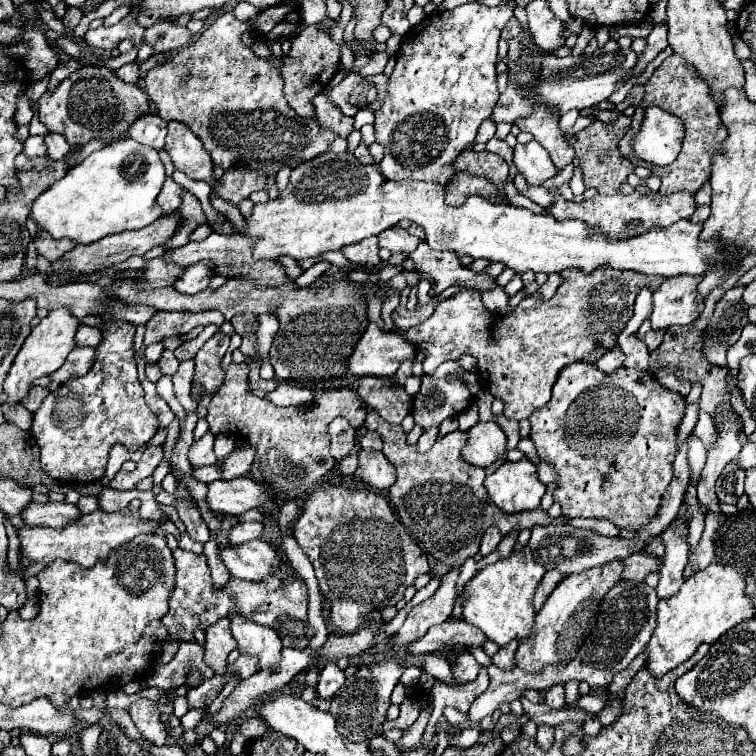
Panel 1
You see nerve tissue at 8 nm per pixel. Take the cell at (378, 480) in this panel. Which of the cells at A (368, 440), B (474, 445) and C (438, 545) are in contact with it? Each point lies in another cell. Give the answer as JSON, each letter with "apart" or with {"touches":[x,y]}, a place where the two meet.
{"A":{"touches":[369,449]},"B":"apart","C":{"touches":[394,468]}}

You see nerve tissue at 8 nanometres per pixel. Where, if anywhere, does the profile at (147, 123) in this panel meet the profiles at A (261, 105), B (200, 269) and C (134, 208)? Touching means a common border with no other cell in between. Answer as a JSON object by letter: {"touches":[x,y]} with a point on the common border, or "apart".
{"A":{"touches":[159,116]},"B":"apart","C":{"touches":[141,143]}}

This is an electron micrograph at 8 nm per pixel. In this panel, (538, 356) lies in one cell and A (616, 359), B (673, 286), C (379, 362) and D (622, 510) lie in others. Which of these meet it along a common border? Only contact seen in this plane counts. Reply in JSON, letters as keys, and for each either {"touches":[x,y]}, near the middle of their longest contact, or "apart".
{"A":{"touches":[604,353]},"B":{"touches":[659,286]},"C":{"touches":[410,341]},"D":{"touches":[556,379]}}

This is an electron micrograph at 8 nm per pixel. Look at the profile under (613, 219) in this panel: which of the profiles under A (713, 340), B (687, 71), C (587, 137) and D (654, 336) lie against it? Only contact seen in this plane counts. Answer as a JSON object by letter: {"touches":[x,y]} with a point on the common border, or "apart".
{"A":"apart","B":{"touches":[676,191]},"C":{"touches":[608,194]},"D":"apart"}

